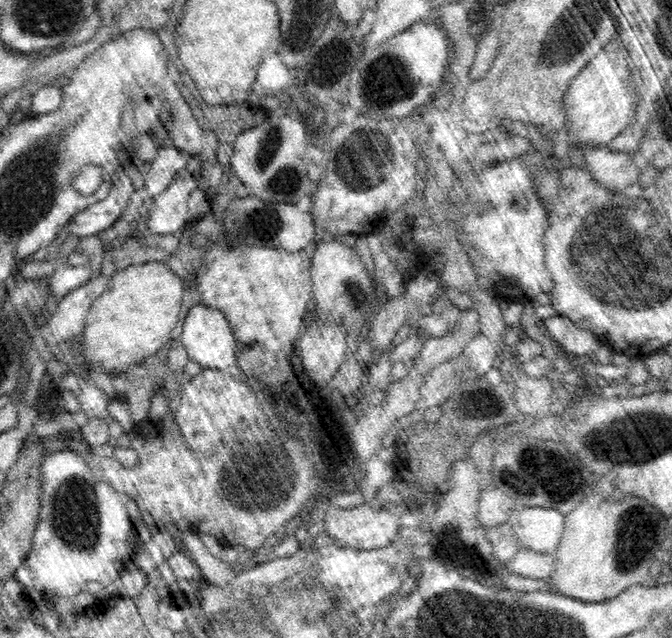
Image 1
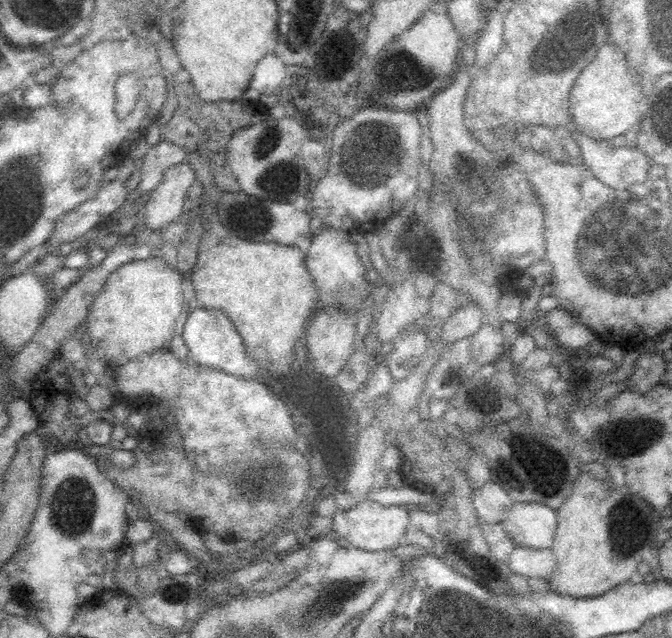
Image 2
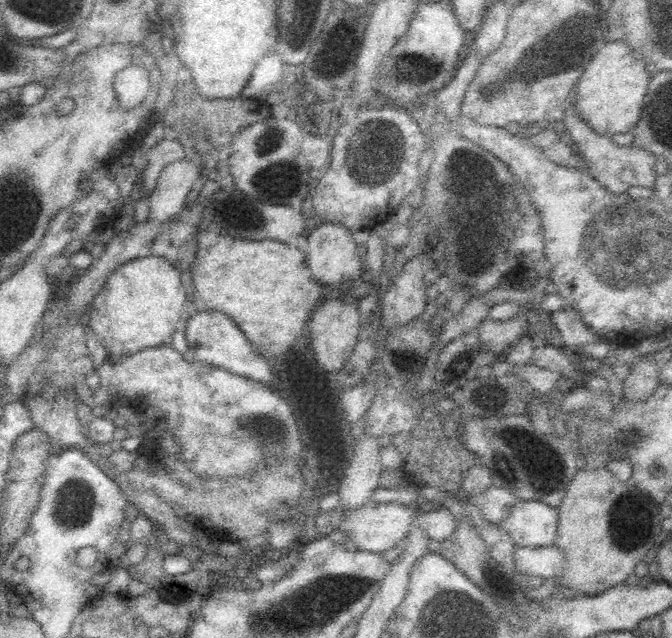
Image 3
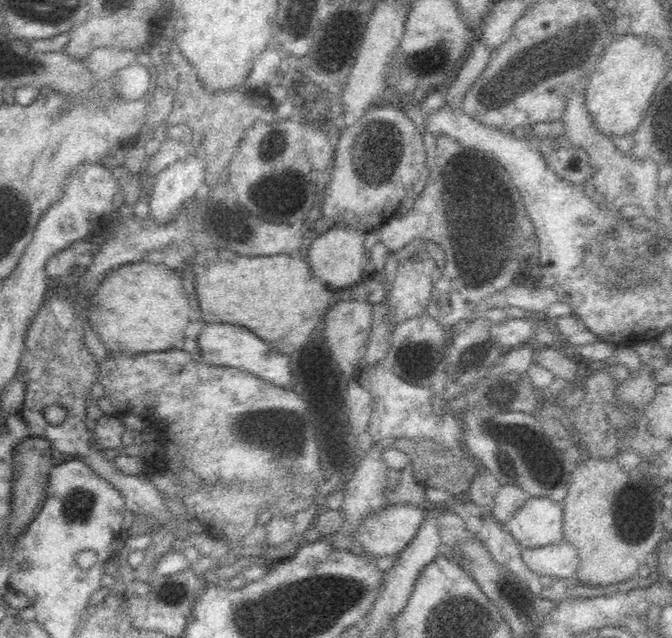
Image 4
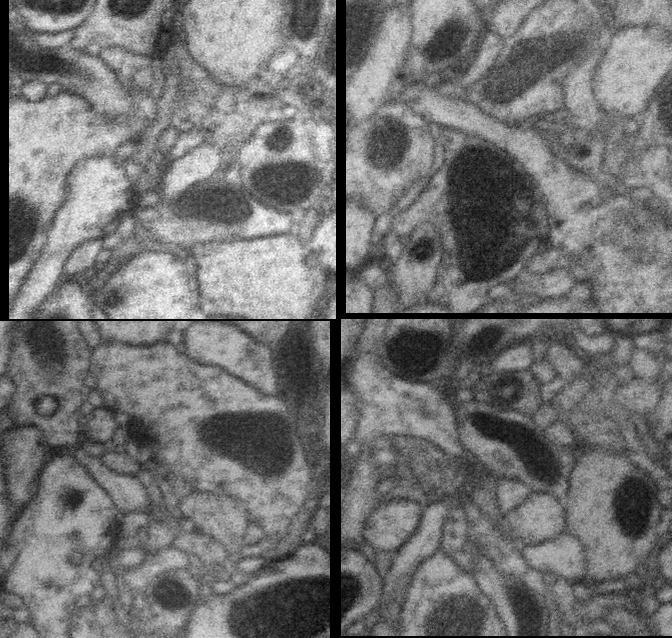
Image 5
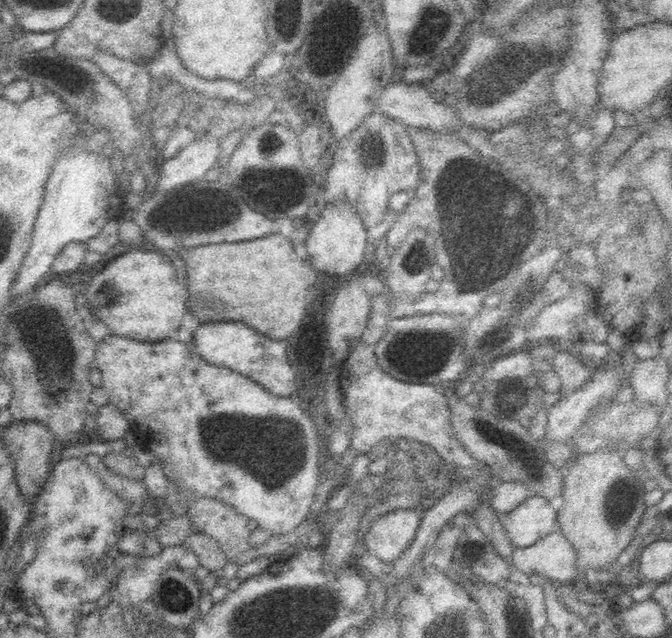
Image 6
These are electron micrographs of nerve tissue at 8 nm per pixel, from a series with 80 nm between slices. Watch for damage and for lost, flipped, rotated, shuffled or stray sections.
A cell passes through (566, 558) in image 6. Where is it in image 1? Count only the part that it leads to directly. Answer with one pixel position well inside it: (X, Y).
(535, 565)

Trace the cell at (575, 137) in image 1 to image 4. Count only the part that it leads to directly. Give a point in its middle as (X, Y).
(618, 94)

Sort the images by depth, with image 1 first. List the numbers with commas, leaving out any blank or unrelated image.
1, 2, 3, 4, 5, 6

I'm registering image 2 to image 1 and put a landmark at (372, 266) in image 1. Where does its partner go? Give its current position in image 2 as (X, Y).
(373, 267)

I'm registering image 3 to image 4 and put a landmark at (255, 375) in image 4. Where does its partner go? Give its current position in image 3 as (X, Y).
(240, 374)

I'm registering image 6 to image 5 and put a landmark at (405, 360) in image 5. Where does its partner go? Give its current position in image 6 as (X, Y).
(407, 364)

